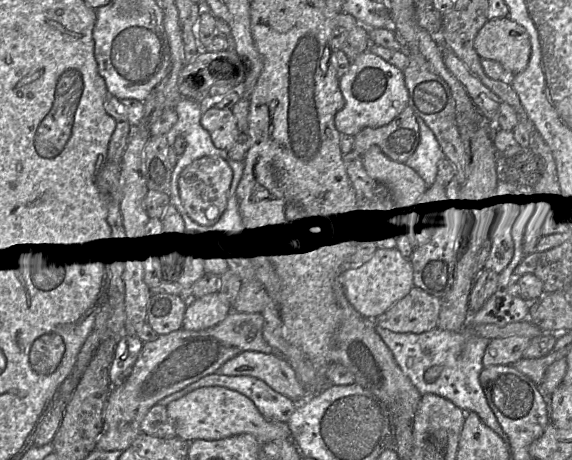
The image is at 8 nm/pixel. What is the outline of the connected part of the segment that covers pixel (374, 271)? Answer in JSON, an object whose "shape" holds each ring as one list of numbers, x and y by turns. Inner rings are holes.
{"shape":[[378,248,364,261,350,263,340,274,340,281,349,303,368,319,386,312,414,287,411,260,397,248]]}

